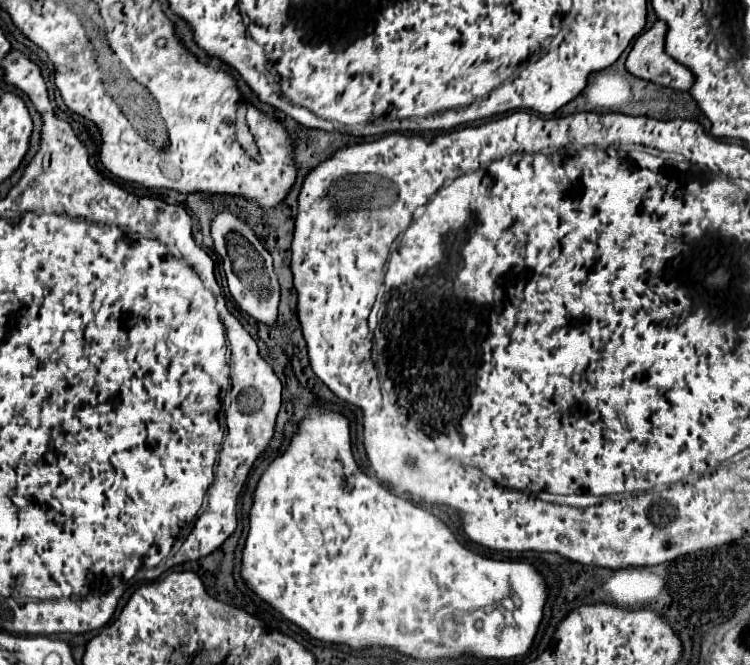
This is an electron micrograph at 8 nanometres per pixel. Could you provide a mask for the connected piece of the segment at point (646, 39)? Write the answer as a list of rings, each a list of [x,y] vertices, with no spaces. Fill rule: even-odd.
[[[655,22],[635,40],[625,62],[627,70],[637,78],[645,78],[661,86],[689,90],[693,84],[693,74],[683,64],[675,62],[669,54],[665,54],[663,40],[665,24]]]

